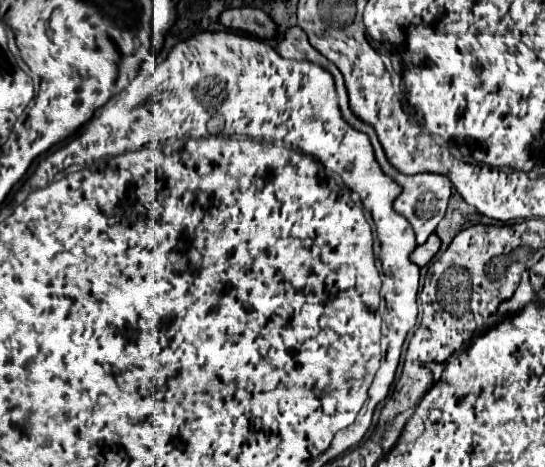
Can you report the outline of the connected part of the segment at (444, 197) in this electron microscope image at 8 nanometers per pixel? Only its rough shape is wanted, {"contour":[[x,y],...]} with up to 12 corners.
{"contour":[[380,167],[402,187],[394,211],[410,221],[416,243],[434,233],[446,213],[448,179]]}

